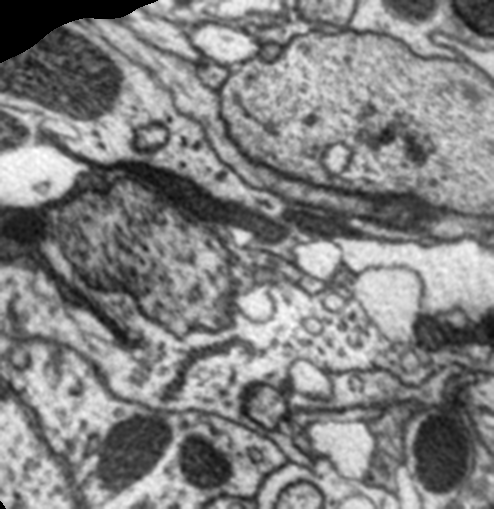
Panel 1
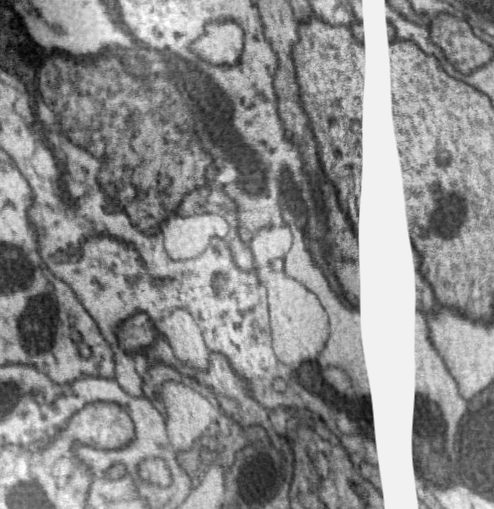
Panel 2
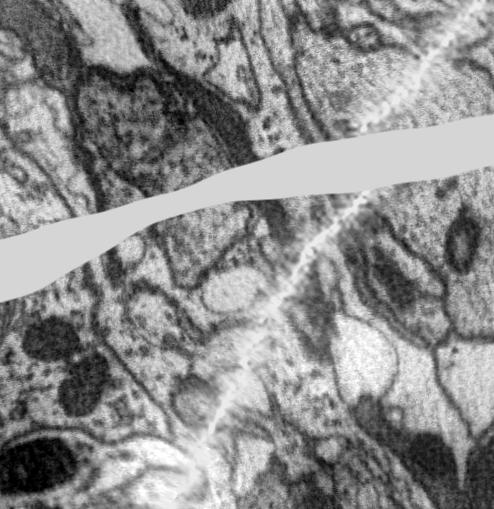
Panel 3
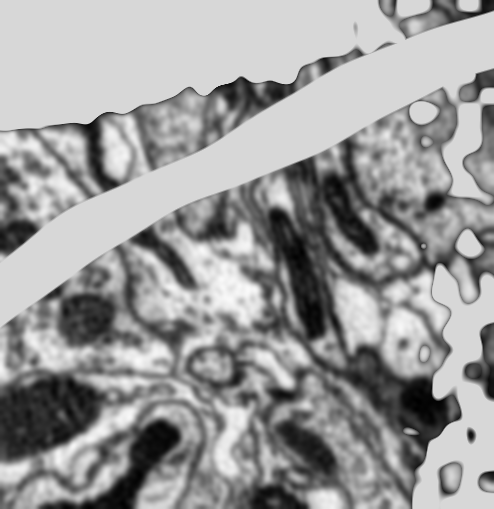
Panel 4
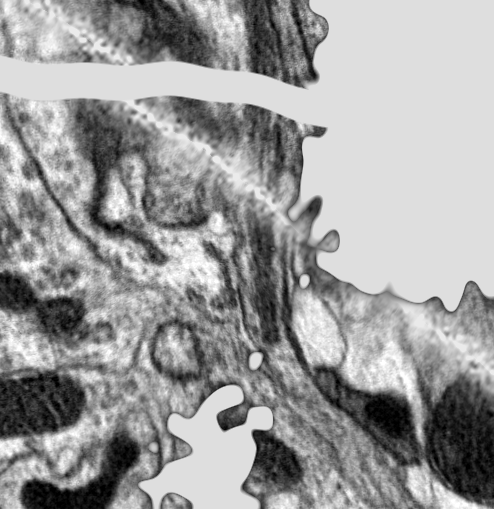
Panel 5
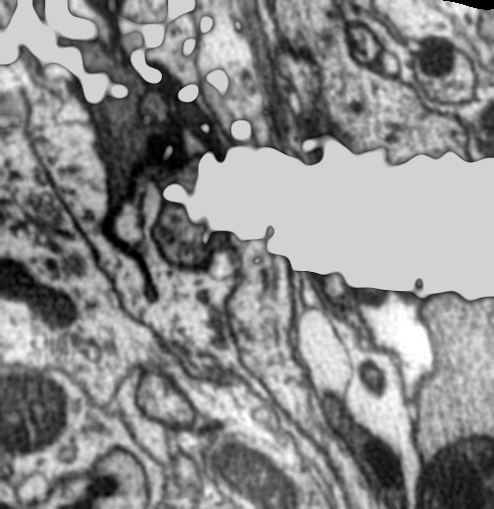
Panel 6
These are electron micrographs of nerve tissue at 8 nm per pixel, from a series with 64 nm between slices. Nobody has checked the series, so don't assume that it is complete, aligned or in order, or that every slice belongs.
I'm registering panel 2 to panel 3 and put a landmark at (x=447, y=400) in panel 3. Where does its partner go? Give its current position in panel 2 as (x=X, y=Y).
(x=433, y=359)

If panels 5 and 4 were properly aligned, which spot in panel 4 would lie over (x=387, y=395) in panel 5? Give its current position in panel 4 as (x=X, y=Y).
(x=421, y=383)

